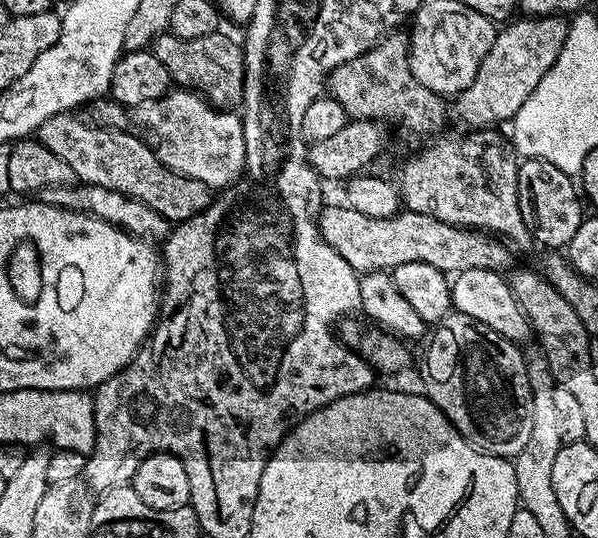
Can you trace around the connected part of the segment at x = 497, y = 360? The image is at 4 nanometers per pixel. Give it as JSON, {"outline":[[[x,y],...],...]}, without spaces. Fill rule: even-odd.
{"outline":[[[453,310],[445,319],[435,324],[436,331],[427,340],[428,352],[424,355],[423,394],[451,421],[459,435],[473,447],[488,455],[501,455],[511,460],[526,446],[530,429],[534,429],[534,401],[530,393],[530,377],[525,352],[511,339],[502,337],[490,325],[474,321],[462,312]]]}

